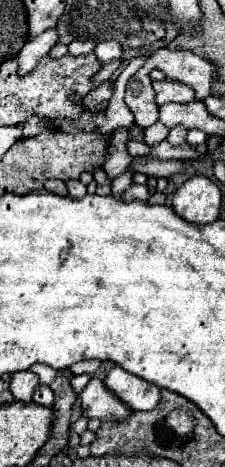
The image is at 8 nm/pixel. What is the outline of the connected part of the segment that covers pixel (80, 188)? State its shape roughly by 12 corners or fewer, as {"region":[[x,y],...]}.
{"region":[[68,181],[68,195],[82,199],[86,195],[86,185],[82,181]]}

